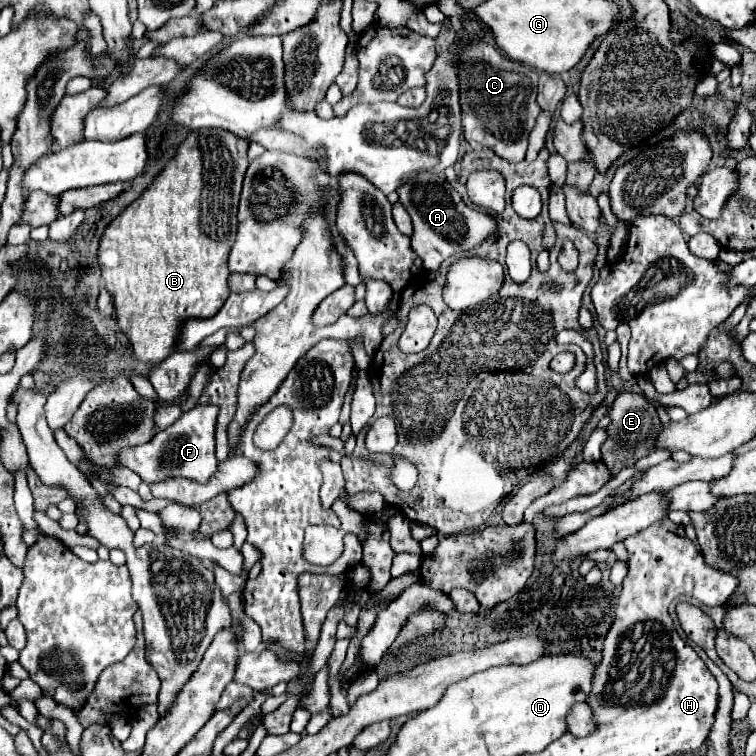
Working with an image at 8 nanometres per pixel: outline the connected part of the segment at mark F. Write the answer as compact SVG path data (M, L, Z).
M211 405L185 411L173 425L159 431L155 439L151 439L149 443L139 447L129 447L127 451L123 451L123 467L129 467L131 471L135 471L145 483L157 483L173 477L207 483L209 477L217 471L217 459L215 459L217 411L219 409Z

